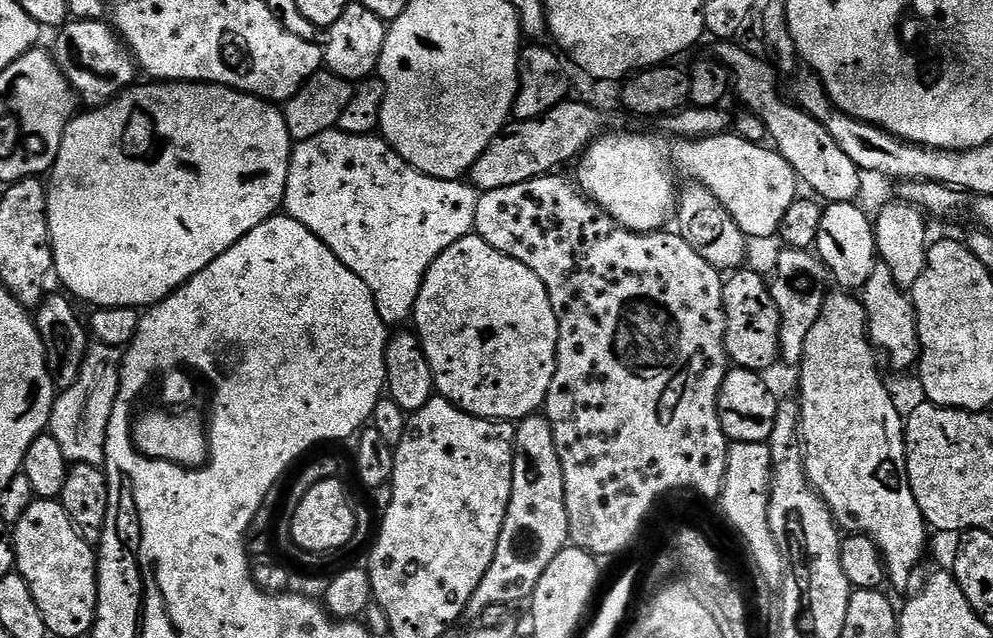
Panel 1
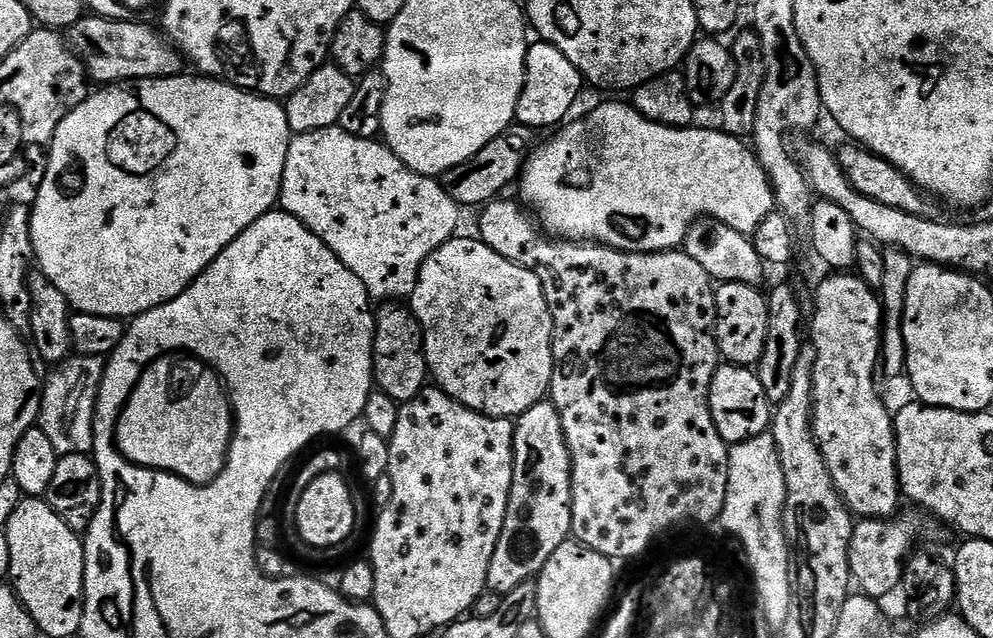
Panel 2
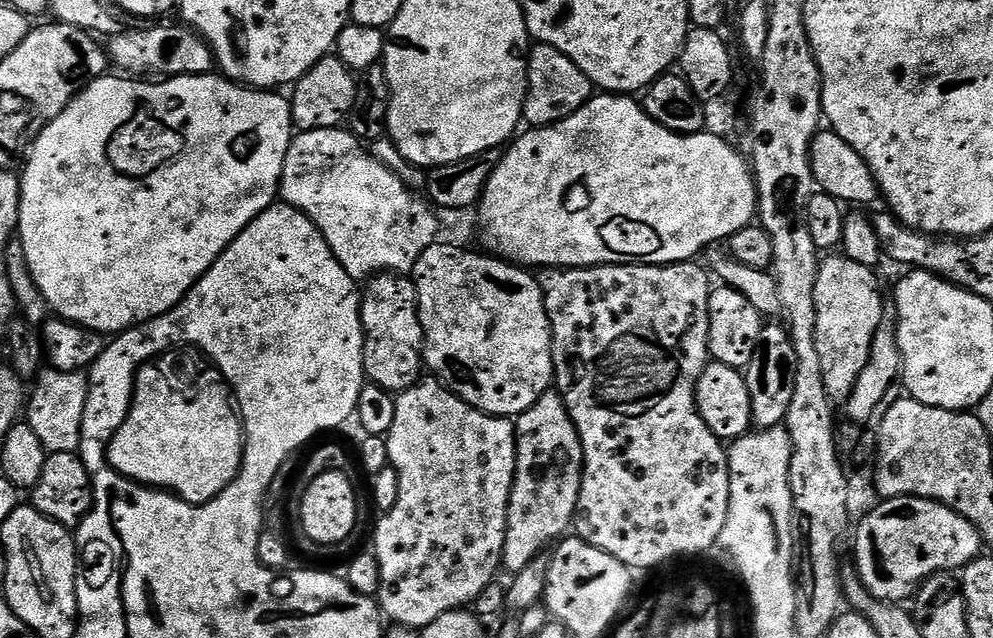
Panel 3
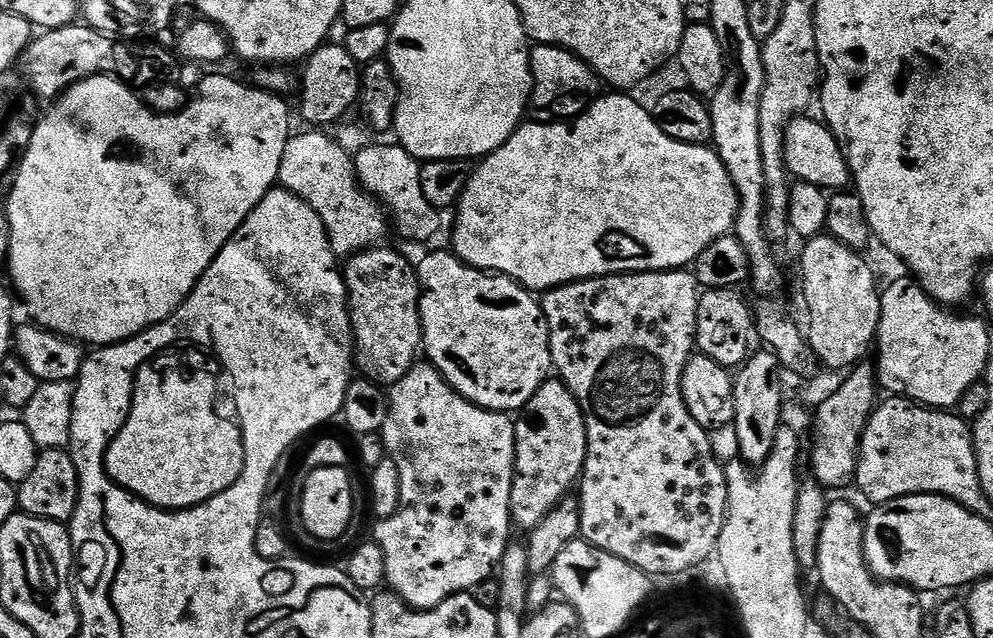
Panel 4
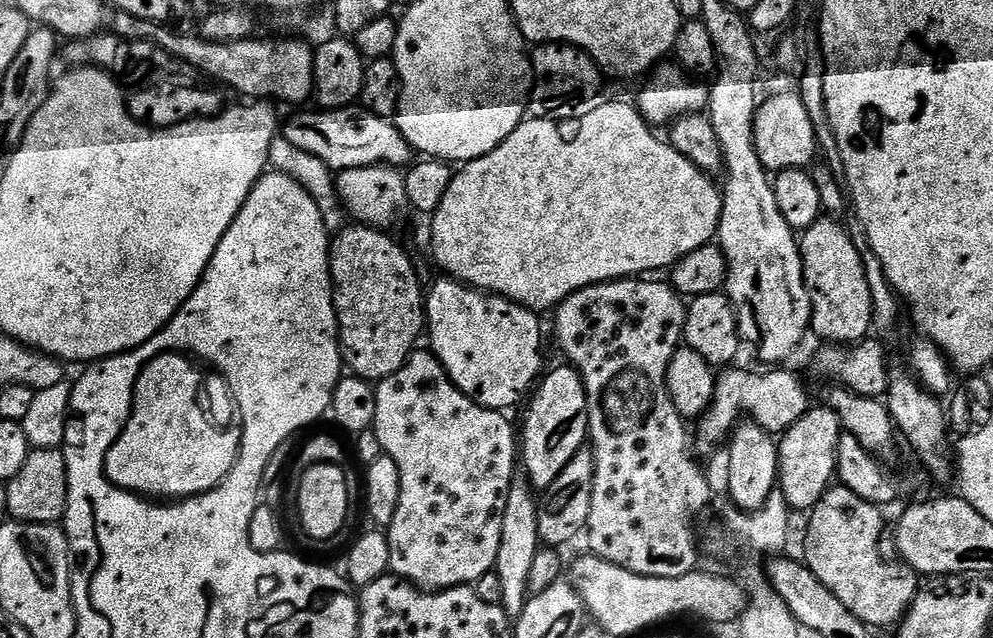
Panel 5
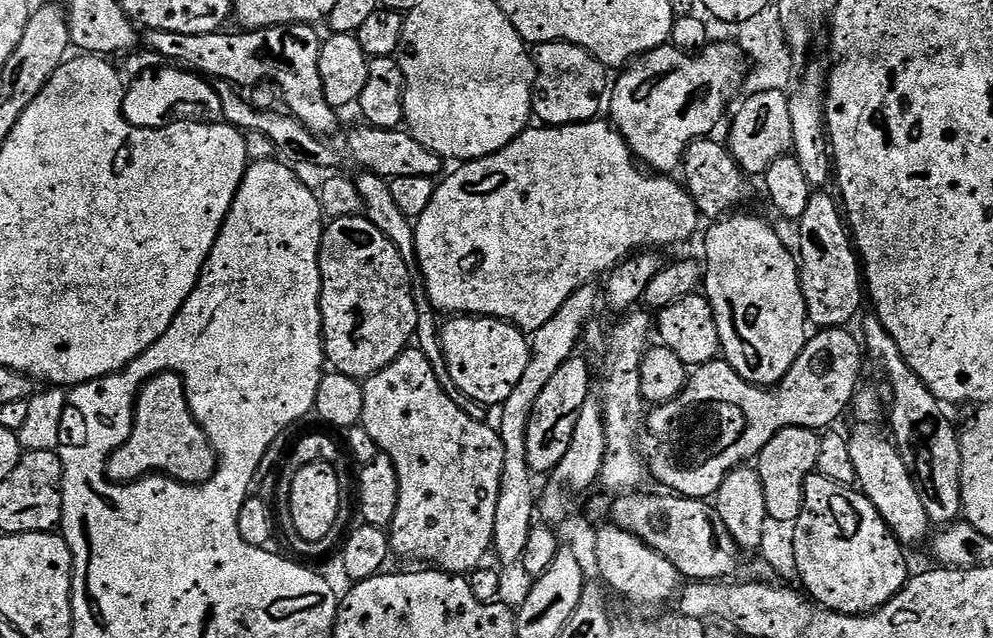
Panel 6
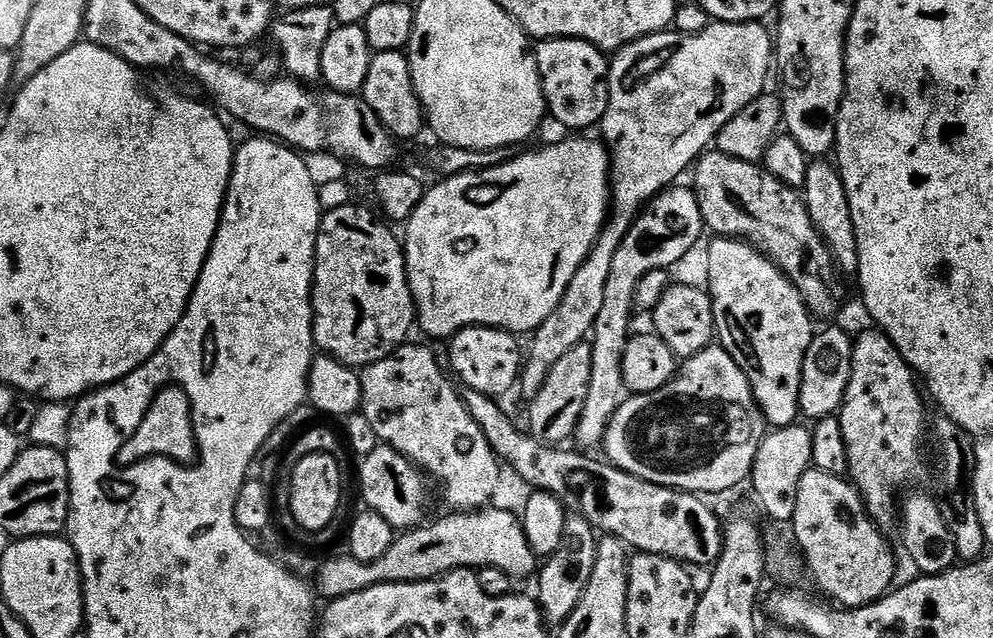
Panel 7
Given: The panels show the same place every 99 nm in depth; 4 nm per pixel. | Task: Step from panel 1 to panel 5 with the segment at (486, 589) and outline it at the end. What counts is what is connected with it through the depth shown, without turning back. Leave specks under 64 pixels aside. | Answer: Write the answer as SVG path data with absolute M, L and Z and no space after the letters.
M563 367L553 372L545 371L527 401L524 432L522 428L522 468L528 471L526 479L536 490L548 489L589 439L586 415L588 395L584 389L584 379L575 368Z

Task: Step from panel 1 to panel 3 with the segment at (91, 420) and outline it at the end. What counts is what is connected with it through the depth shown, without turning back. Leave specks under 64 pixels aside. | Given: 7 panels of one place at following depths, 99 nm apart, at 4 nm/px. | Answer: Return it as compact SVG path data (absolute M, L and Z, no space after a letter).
M48 366L36 377L30 388L30 395L26 400L26 422L32 427L34 434L38 434L38 442L42 442L45 452L49 454L53 452L79 453L82 434L82 410L86 408L87 393L88 377L84 372L67 372Z

